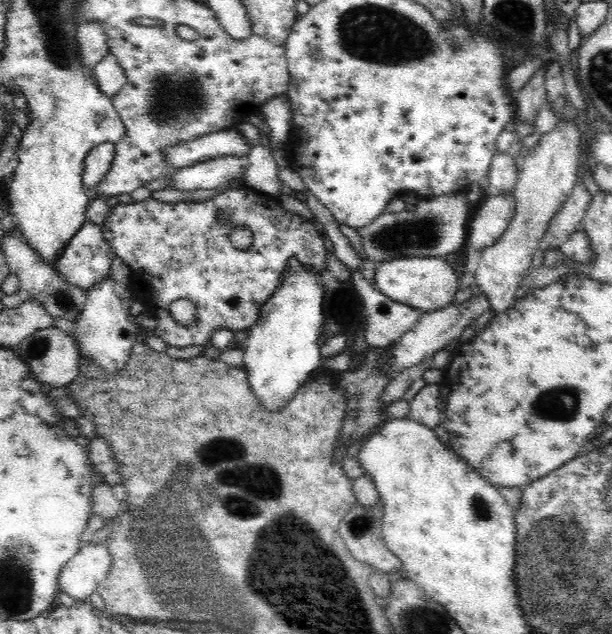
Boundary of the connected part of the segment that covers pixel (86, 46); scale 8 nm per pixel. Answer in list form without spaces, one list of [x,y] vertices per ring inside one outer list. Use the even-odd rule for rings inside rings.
[[[90,20],[78,23],[76,43],[80,60],[86,68],[93,71],[93,67],[107,56],[108,38],[102,22]]]

